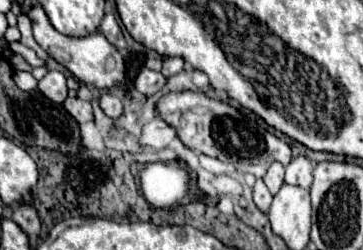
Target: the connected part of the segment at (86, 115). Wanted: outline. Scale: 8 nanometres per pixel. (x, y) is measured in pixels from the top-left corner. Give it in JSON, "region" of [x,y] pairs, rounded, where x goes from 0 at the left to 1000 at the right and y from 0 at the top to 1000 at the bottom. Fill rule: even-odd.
{"region":[[[185,388],[174,428],[218,484],[218,492],[240,492],[256,484],[256,428],[245,404],[229,404],[218,388]]]}

